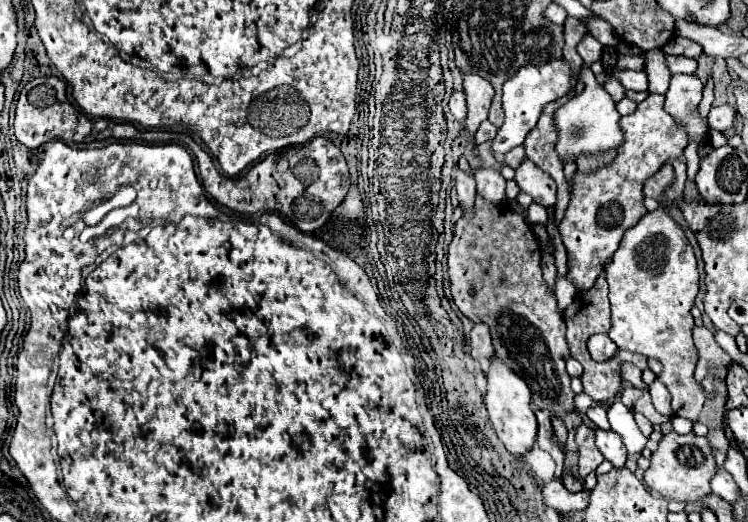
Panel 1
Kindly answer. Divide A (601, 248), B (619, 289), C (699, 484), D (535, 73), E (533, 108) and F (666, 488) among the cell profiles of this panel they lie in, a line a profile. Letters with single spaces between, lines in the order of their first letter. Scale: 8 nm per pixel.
A
B
C F
D E

